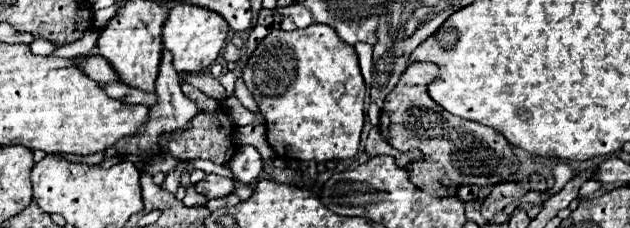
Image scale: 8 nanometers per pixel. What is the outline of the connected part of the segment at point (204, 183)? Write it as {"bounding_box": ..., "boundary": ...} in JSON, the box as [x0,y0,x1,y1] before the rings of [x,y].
{"bounding_box":[194,174,234,198],"boundary":[[[206,174],[204,180],[200,180],[194,188],[200,194],[204,194],[206,198],[218,198],[218,196],[226,196],[234,190],[234,180],[226,178],[226,176],[218,176],[218,174]]]}

